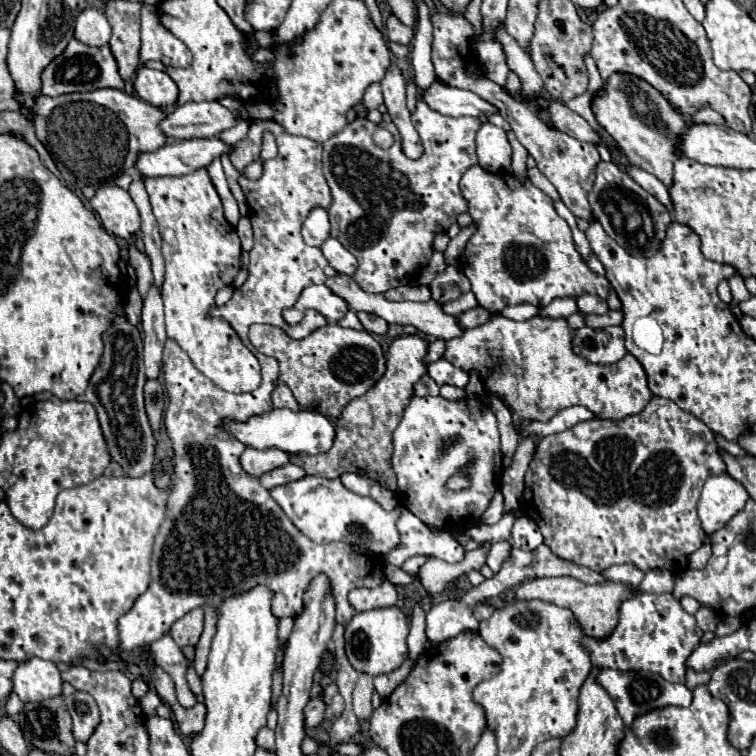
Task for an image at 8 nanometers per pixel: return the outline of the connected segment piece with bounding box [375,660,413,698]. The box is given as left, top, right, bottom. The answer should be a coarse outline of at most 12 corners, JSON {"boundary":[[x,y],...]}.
{"boundary":[[411,660],[401,668],[375,676],[375,690],[381,698],[389,696],[413,668]]}

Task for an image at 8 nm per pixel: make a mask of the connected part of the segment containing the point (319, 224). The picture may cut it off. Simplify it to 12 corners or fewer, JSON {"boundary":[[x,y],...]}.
{"boundary":[[315,206],[303,222],[307,246],[321,246],[329,238],[327,210]]}

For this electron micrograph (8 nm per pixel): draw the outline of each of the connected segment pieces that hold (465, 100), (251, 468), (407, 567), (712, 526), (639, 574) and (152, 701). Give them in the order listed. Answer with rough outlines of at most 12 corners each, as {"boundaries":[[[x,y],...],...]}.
{"boundaries":[[[439,80],[421,98],[445,116],[491,116],[499,110],[475,92]],[[245,448],[241,466],[251,476],[289,464],[279,448]],[[411,556],[401,568],[417,574],[431,556]],[[729,474],[709,476],[699,520],[707,534],[723,528],[749,500]],[[633,564],[609,566],[601,576],[611,582],[639,586],[645,572]],[[151,690],[139,700],[145,716],[153,716],[161,704],[159,694]]]}

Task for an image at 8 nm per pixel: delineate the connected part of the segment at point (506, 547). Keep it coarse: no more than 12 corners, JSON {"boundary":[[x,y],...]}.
{"boundary":[[509,542],[493,544],[485,564],[497,574],[511,550]]}

